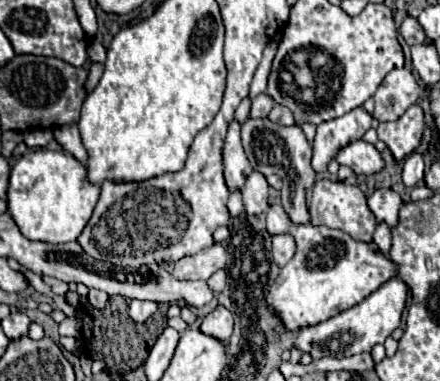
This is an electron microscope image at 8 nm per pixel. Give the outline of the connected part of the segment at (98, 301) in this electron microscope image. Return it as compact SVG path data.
M90 289L88 296L88 303L97 308L97 310L103 310L107 306L107 300L109 300L109 294L107 292L101 292L101 290Z

